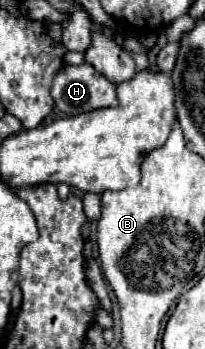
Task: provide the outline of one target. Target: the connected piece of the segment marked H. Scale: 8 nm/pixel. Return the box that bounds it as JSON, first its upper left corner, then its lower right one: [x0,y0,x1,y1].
[50,64,118,116]

